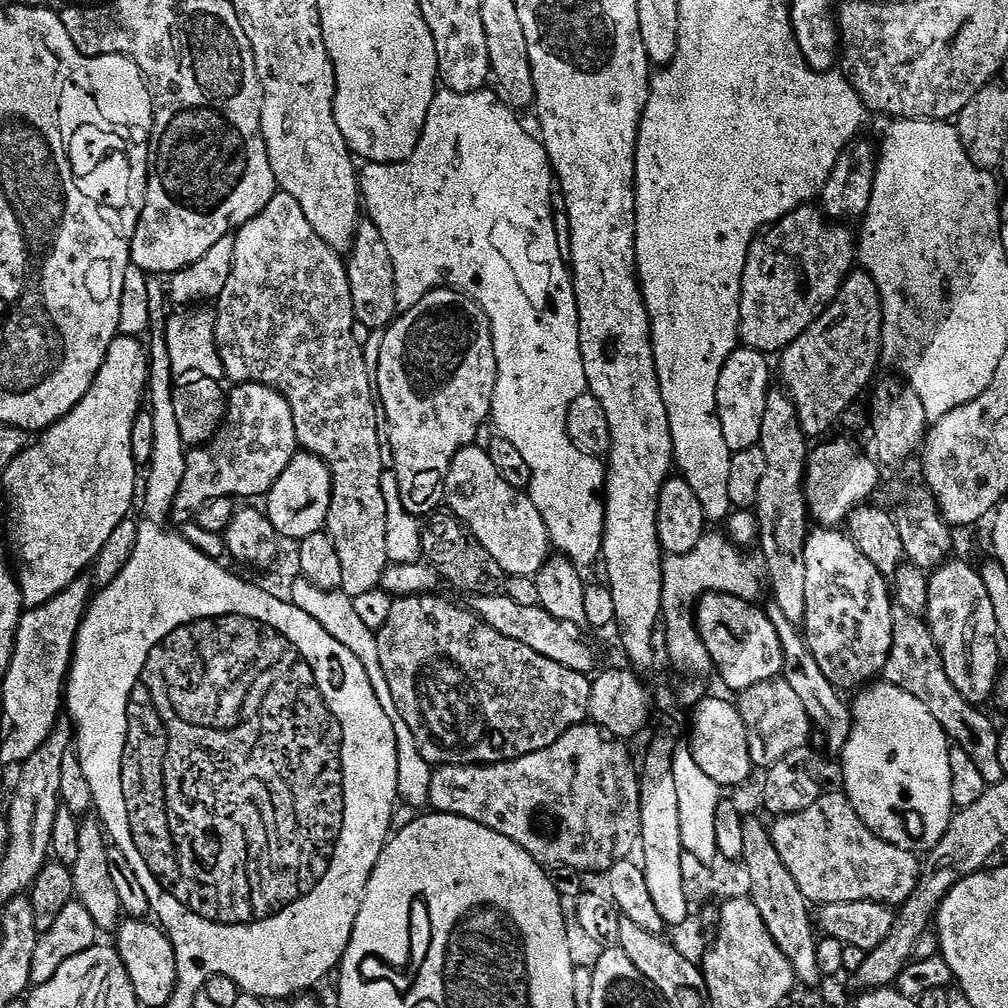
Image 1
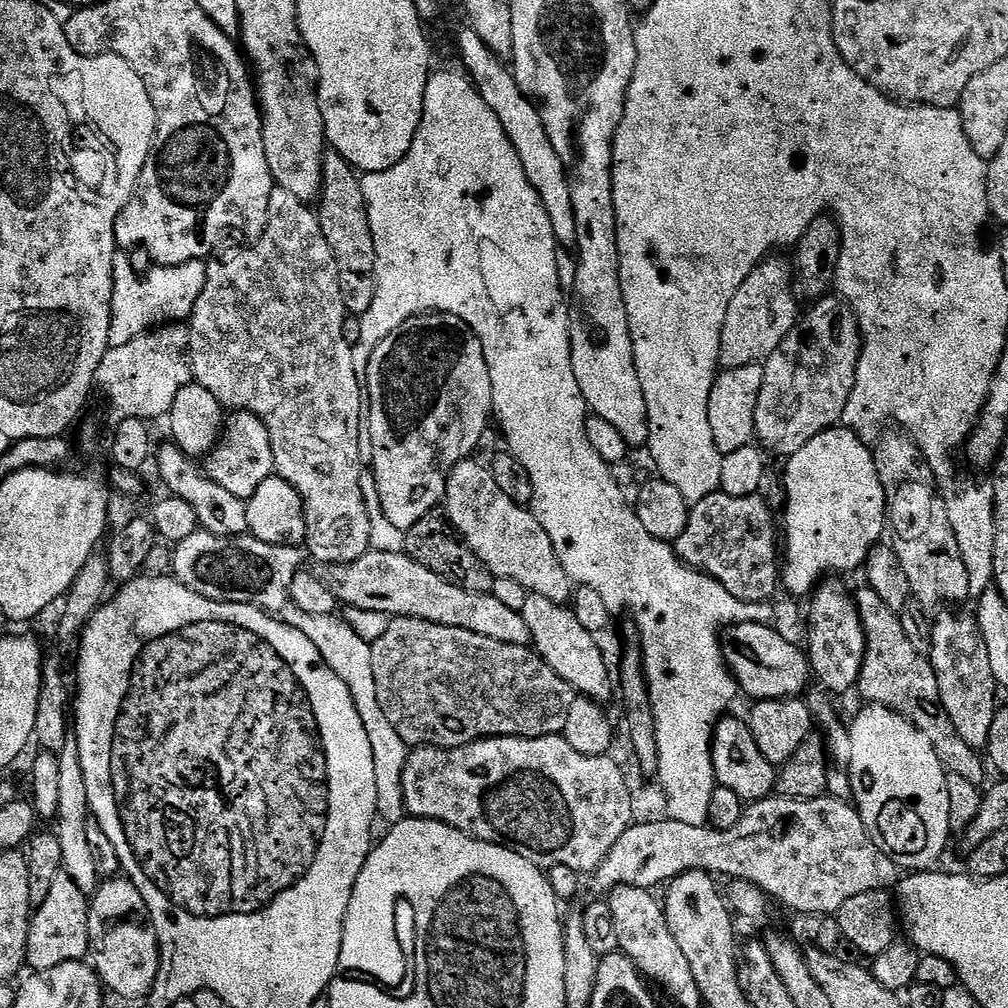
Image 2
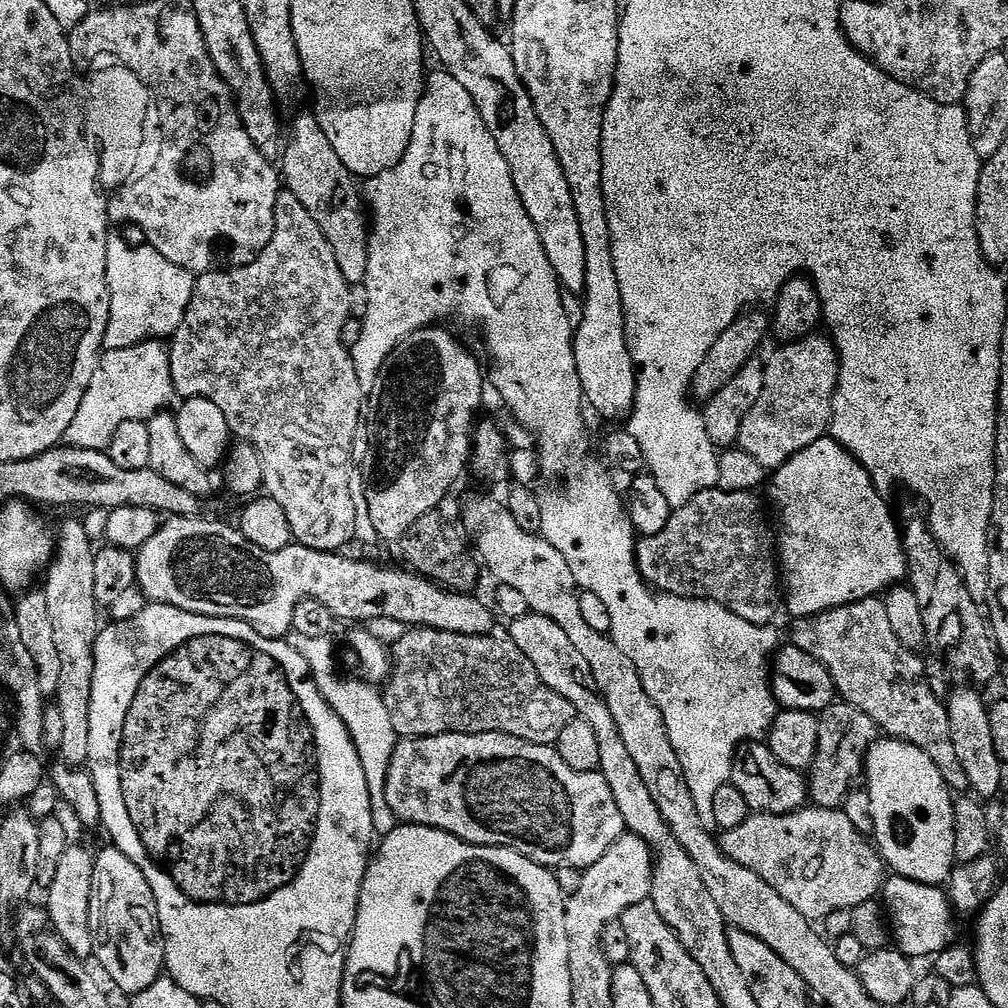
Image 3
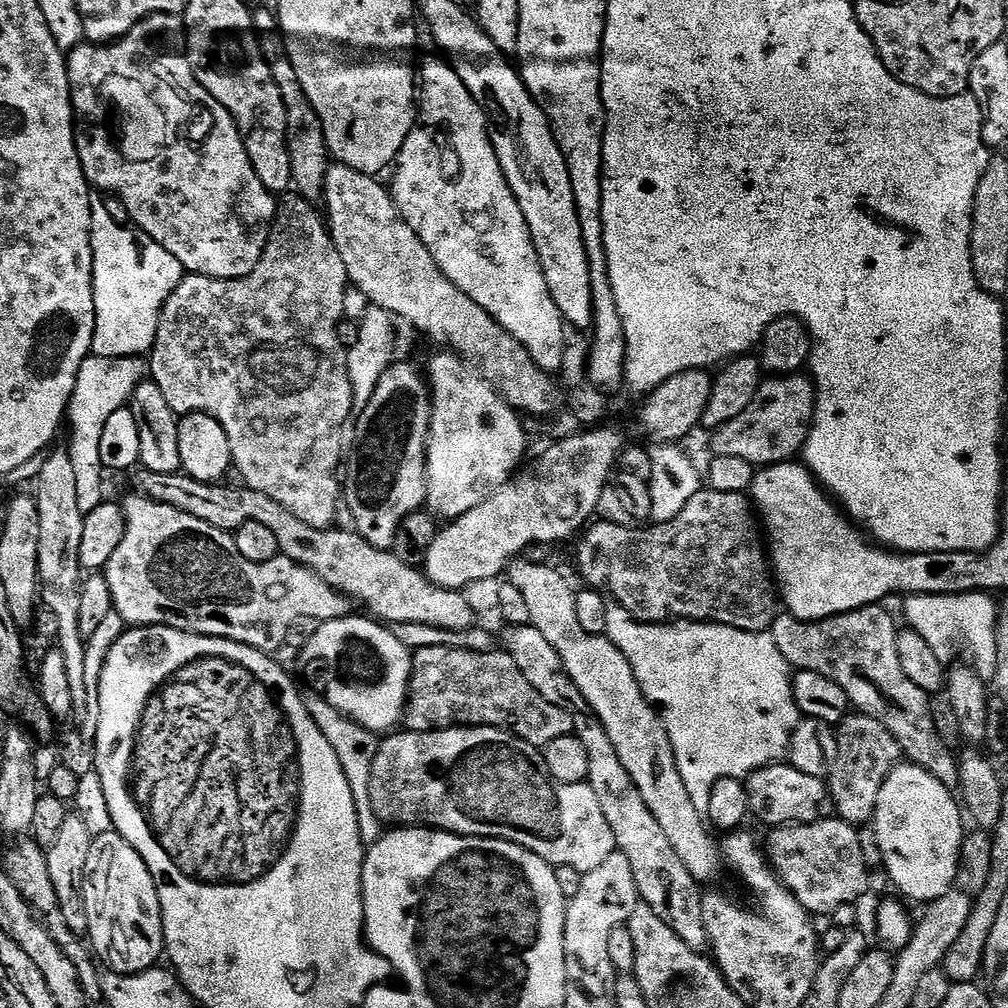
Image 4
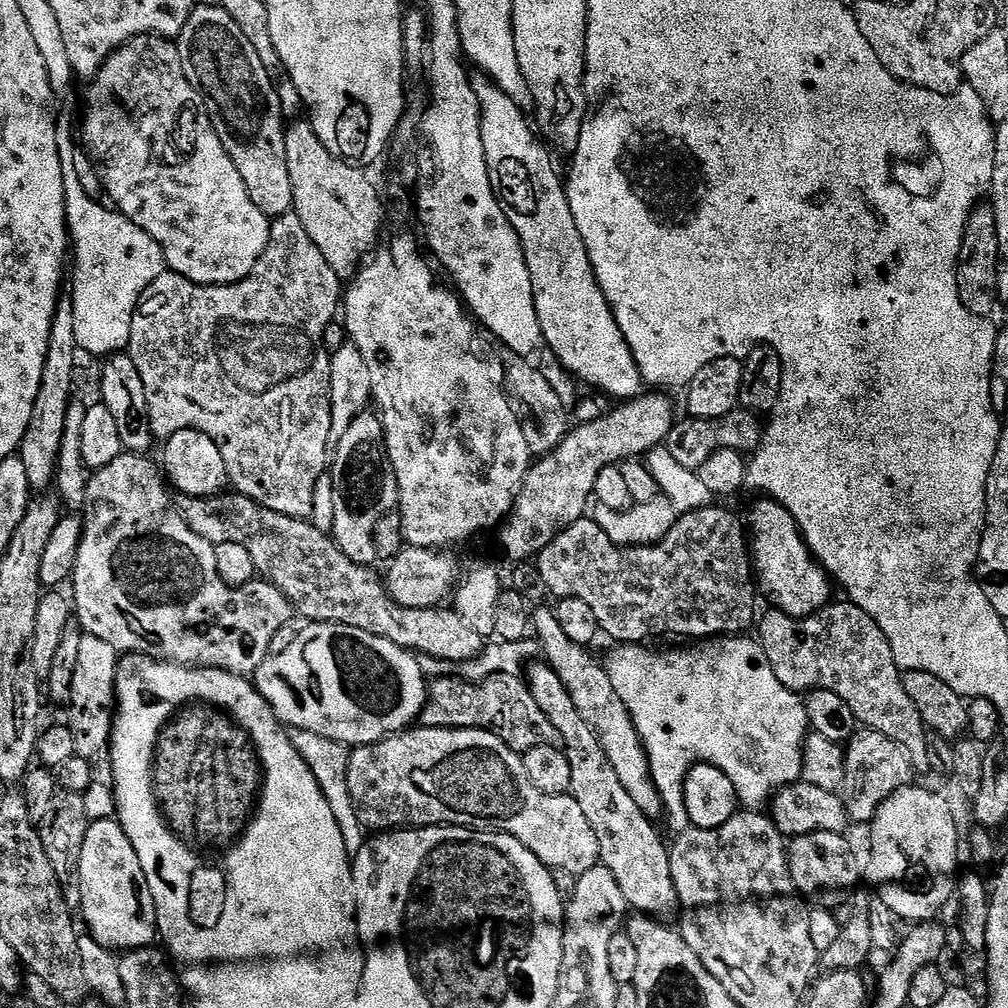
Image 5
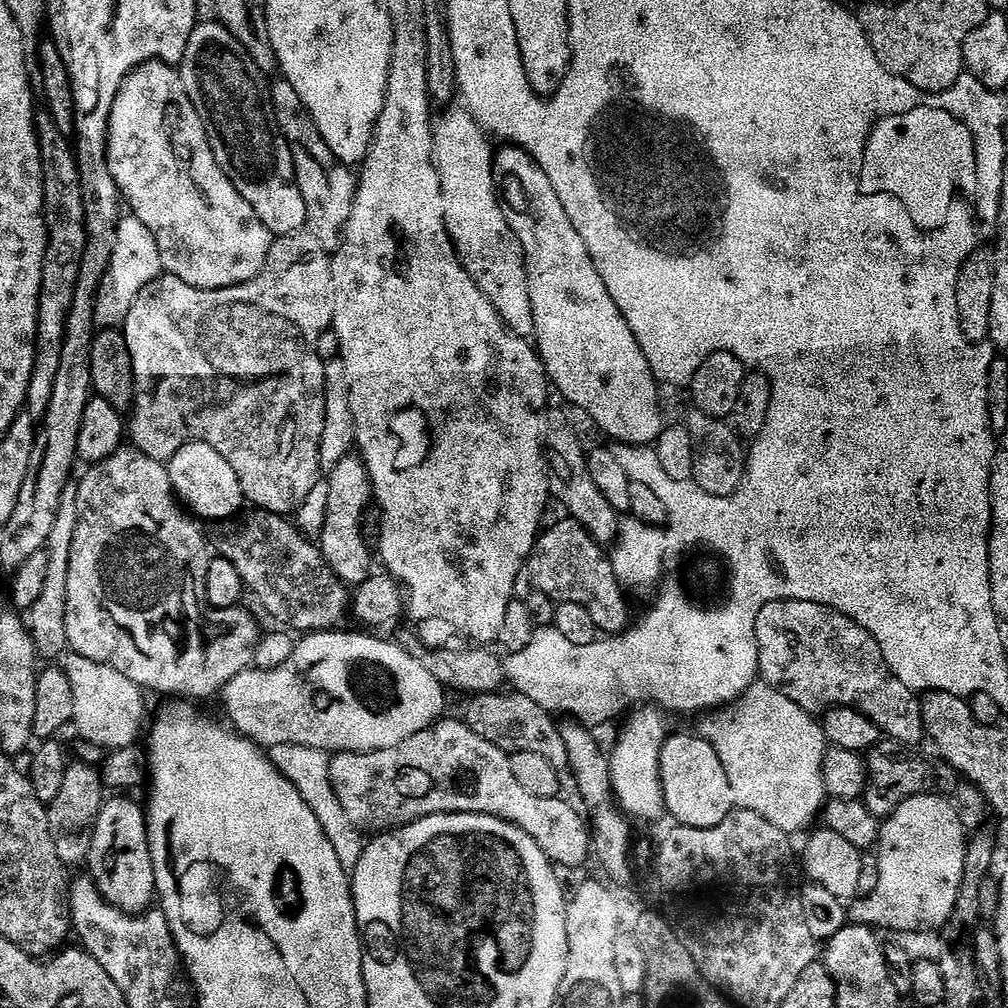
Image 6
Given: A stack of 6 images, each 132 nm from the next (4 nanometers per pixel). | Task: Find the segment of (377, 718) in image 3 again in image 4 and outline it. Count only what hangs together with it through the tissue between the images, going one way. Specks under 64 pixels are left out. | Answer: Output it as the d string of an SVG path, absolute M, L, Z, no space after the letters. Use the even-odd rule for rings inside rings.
M326 698L308 700L308 709L322 734L326 734L326 742L334 746L334 754L338 754L338 762L342 762L342 770L346 770L346 778L350 782L350 790L354 790L354 806L358 810L358 830L362 842L366 846L377 844L382 835L382 821L374 814L374 802L370 802L370 770L374 766L374 758L380 749L381 737L375 732L366 730L356 724L348 716L343 716Z

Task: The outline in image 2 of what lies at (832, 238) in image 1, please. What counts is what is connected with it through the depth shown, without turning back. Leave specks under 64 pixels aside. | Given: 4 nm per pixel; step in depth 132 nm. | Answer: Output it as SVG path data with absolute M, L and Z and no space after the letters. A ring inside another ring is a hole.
M769 258L755 268L744 279L738 294L730 302L718 349L718 360L724 363L725 369L741 368L767 360L801 319L802 311L796 305L797 289L794 287L793 269L790 264L788 269L786 261L776 259Z

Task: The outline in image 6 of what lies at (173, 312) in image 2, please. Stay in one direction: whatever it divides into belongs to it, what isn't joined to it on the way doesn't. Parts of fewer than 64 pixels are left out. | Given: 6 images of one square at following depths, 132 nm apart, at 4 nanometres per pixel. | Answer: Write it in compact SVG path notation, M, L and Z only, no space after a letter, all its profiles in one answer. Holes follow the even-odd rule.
M128 214L116 227L114 254L110 258L108 273L100 283L100 293L96 295L96 323L101 329L116 330L123 325L130 314L130 306L134 306L134 298L150 286L162 273L162 258L158 254L158 242L154 242L154 234L142 226L137 216Z

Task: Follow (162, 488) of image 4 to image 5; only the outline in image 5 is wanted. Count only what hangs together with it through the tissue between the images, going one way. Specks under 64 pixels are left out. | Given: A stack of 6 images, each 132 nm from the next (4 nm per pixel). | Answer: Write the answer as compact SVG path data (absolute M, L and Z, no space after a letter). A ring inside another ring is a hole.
M221 494L219 496L185 496L178 500L180 513L185 522L202 538L212 544L238 542L250 550L255 558L257 573L267 583L282 590L284 596L305 616L305 621L317 624L341 624L354 626L358 630L366 630L366 634L374 634L407 648L421 657L433 656L436 660L456 660L465 662L475 660L486 647L485 637L478 634L460 617L459 612L448 606L439 608L402 608L400 603L388 592L385 581L372 573L371 567L359 564L350 559L327 531L315 528L308 520L295 520L286 514L278 514L248 496L239 494Z

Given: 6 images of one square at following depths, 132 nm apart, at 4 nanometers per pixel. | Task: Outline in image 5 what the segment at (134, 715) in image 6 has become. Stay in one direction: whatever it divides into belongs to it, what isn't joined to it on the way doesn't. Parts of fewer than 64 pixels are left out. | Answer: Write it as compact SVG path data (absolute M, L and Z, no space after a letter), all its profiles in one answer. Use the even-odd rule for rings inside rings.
M83 635L71 702L68 705L68 725L75 736L78 754L92 764L92 784L82 794L88 818L113 819L118 812L115 785L112 784L111 734L118 708L118 669L120 653L117 648L94 635Z

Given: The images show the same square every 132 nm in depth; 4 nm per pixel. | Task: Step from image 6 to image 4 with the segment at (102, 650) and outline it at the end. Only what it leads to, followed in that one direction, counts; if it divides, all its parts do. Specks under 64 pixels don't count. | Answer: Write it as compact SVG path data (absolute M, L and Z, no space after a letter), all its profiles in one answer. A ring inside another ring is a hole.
M143 494L135 495L122 500L124 536L102 569L112 595L112 607L125 625L145 628L161 624L174 630L242 642L259 652L276 654L285 647L284 639L291 633L296 618L306 615L323 622L349 615L348 597L318 578L316 572L295 564L289 556L281 554L261 564L250 562L238 554L232 532L223 532L210 526L210 522L202 522L202 518L154 502Z

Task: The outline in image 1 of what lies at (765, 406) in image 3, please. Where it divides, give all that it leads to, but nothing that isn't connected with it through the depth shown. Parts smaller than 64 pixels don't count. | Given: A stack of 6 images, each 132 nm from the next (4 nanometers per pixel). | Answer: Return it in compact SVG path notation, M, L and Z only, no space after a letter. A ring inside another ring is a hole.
M863 270L848 273L840 293L834 298L832 305L814 321L789 348L784 349L780 360L780 372L784 375L783 391L794 402L798 422L804 435L809 438L823 437L832 427L839 425L843 414L855 405L866 389L873 383L877 375L876 367L882 364L880 339L882 338L882 300L878 294L878 286L872 275Z

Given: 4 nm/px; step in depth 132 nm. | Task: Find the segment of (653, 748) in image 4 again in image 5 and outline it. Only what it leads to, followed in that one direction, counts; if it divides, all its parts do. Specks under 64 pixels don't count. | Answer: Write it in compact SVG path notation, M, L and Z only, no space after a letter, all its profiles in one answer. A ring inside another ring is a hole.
M537 607L535 613L534 632L547 663L552 665L558 678L562 678L562 682L566 686L566 690L570 690L578 710L584 715L588 725L595 730L596 737L600 739L600 745L604 747L604 753L608 756L608 761L620 776L622 786L626 786L630 798L634 798L634 802L638 802L640 809L649 818L655 817L655 812L661 811L662 808L660 793L657 792L656 784L652 780L652 771L648 765L648 755L644 744L634 726L630 710L626 710L622 698L618 696L618 690L614 690L614 682L609 676L609 669L605 665L603 668L588 653L591 651L585 645L575 644L566 636L566 630L562 630L556 613L551 607L549 609Z

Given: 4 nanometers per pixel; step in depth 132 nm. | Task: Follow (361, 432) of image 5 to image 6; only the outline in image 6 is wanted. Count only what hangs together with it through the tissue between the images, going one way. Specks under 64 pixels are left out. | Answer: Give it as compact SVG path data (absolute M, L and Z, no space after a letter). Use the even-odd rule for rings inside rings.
M350 454L346 458L342 458L342 462L338 462L338 466L334 466L334 470L327 477L327 482L330 486L330 506L326 506L326 526L320 531L318 547L340 581L349 586L358 586L362 582L366 582L374 572L374 568L372 568L373 553L372 556L368 553L368 544L364 541L363 534L360 533L360 523L364 520L364 511L367 510L368 503L371 505L374 500L372 480L368 477L368 468L363 459L359 455Z

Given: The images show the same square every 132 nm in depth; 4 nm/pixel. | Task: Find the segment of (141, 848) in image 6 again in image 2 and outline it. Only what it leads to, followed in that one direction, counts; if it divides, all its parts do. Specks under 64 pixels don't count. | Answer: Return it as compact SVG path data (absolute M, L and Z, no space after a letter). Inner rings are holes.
M105 879L91 897L88 906L88 933L92 943L90 952L93 957L96 955L94 967L100 973L101 981L111 991L113 988L118 995L125 996L128 1000L140 1000L151 993L160 976L160 938L156 934L155 924L152 923L145 893L136 884L120 879Z

